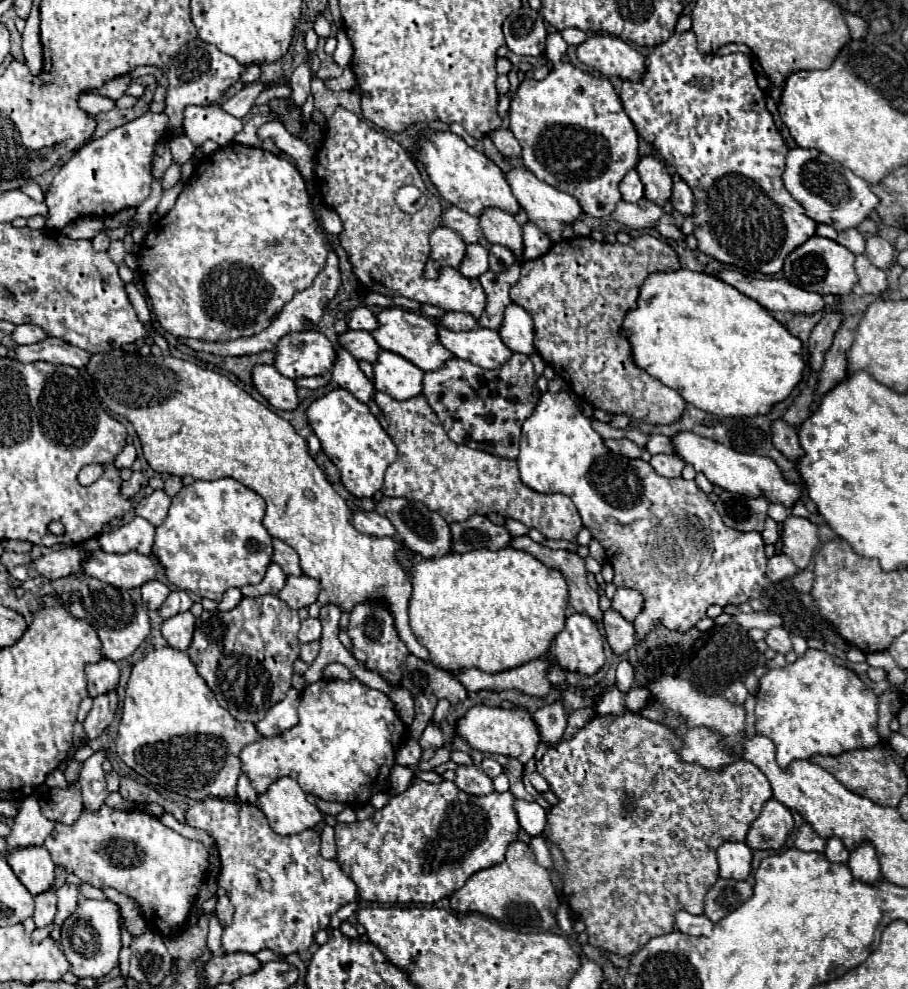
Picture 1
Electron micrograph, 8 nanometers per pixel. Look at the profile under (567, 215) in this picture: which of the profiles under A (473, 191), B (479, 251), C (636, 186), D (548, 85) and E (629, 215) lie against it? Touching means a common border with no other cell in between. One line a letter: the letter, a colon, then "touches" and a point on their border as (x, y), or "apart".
A: touches (512, 192)
B: apart
C: apart
D: touches (555, 188)
E: apart

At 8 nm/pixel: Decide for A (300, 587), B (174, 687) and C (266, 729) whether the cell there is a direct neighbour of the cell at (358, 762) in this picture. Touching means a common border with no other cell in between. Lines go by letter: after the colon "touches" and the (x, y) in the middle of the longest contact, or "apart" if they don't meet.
A: apart
B: touches (240, 751)
C: touches (287, 728)

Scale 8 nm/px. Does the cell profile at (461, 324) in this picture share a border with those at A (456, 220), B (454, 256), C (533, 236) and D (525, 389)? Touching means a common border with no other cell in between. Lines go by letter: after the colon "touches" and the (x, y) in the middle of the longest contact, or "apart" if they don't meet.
A: apart
B: apart
C: apart
D: apart

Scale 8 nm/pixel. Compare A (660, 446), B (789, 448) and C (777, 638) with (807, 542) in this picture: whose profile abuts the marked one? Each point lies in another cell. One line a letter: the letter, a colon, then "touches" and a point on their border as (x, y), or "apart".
A: apart
B: apart
C: apart

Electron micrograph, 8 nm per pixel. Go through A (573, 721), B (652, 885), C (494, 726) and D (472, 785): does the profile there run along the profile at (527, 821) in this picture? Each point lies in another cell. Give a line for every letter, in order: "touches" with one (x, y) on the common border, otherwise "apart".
A: apart
B: touches (545, 823)
C: apart
D: apart

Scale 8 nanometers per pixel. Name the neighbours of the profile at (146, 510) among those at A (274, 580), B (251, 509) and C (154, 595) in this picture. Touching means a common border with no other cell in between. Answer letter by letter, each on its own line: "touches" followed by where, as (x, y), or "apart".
A: apart
B: touches (166, 515)
C: apart

